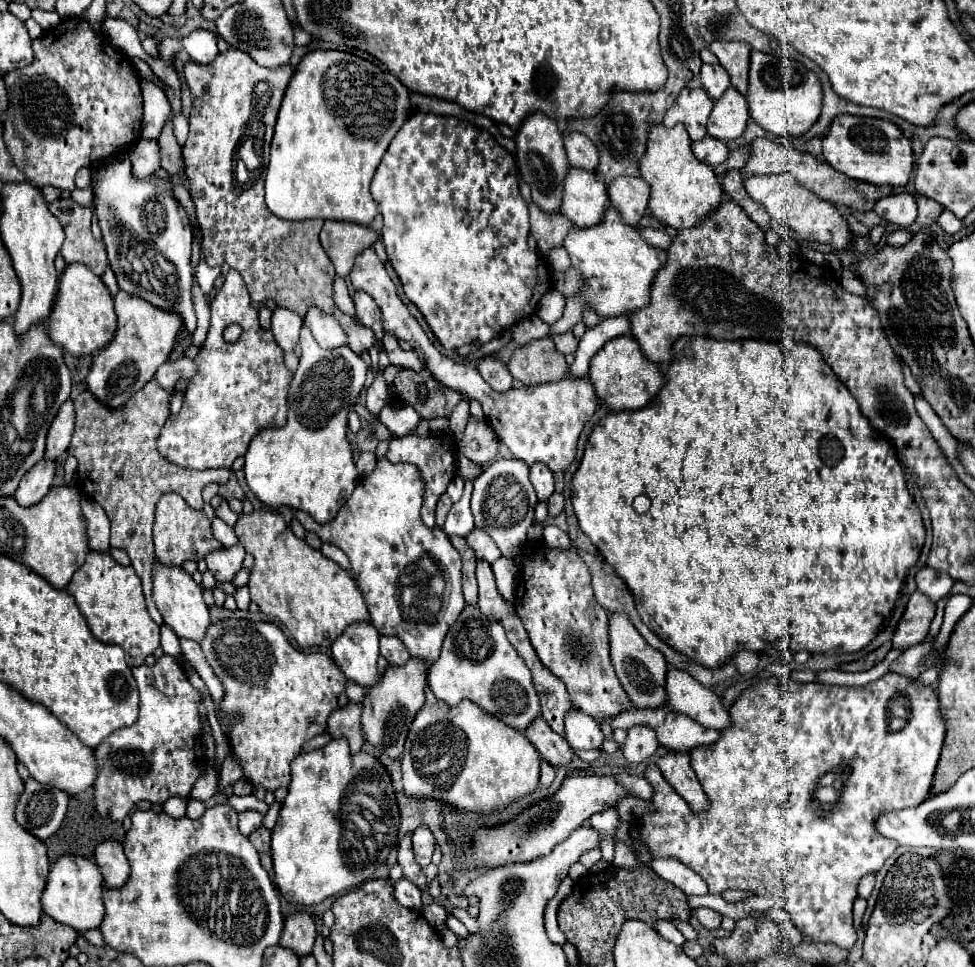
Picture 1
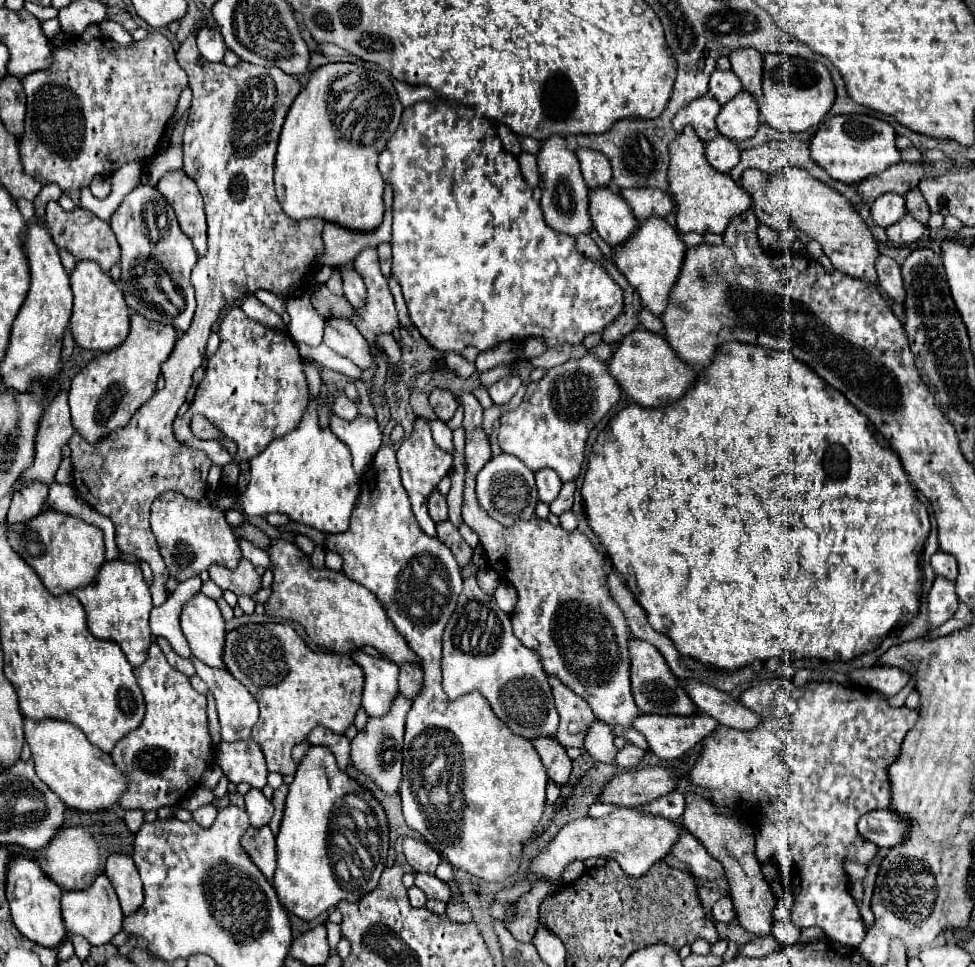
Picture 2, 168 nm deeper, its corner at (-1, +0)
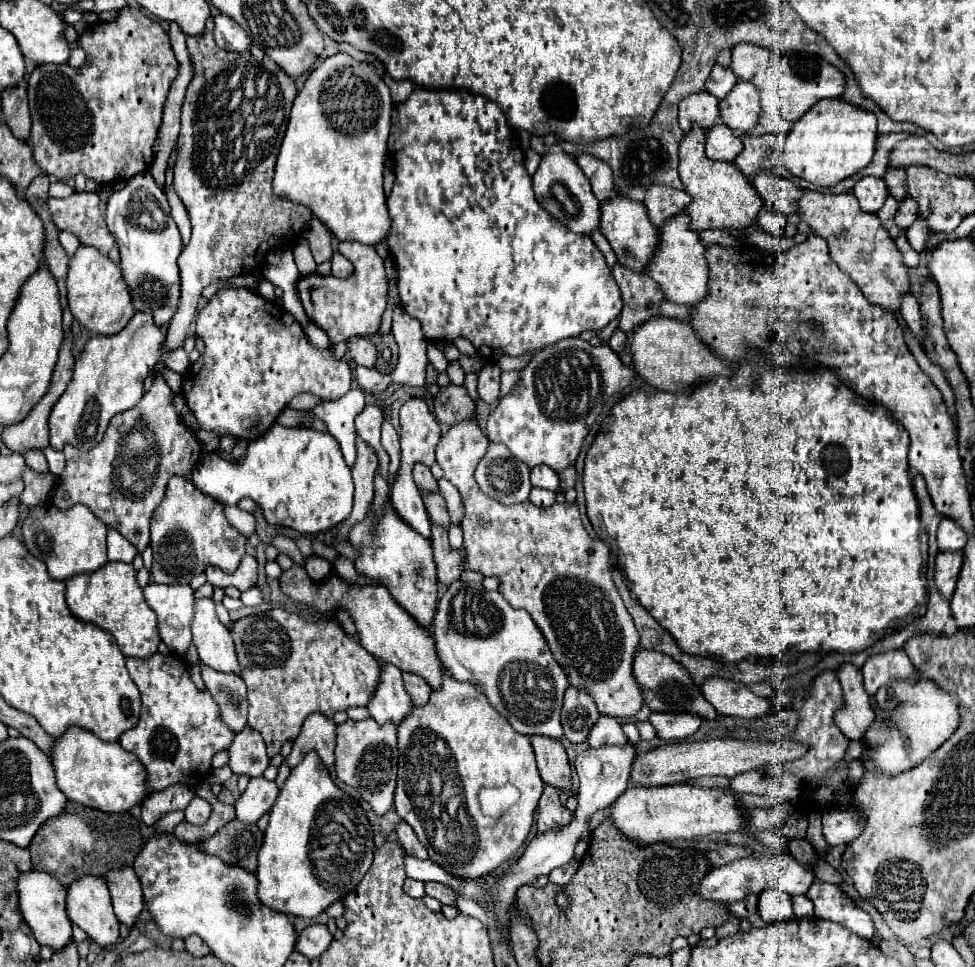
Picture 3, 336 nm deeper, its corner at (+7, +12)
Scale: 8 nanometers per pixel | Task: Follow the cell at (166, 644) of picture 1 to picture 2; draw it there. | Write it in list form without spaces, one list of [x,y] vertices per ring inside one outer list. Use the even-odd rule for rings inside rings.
[[[200,577],[178,583],[178,587],[168,595],[168,599],[160,607],[154,607],[150,613],[152,635],[164,637],[170,643],[170,647],[185,659],[191,657],[191,650],[180,629],[180,615],[182,615],[184,605],[192,599],[192,595],[200,593],[200,587],[202,587]]]

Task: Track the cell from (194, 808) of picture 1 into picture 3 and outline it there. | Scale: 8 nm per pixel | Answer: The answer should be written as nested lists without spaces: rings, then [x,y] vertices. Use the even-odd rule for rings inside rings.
[[[194,797],[190,801],[190,805],[186,807],[184,815],[186,815],[188,823],[192,823],[192,825],[204,825],[208,821],[208,817],[210,817],[210,803],[204,801],[204,799],[200,799],[200,797]]]

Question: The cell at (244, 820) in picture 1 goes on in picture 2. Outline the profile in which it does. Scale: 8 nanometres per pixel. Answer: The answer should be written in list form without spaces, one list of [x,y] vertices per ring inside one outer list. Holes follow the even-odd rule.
[[[250,789],[246,793],[246,811],[250,815],[250,825],[262,827],[262,825],[268,825],[268,821],[272,819],[274,805],[262,795],[262,791]]]

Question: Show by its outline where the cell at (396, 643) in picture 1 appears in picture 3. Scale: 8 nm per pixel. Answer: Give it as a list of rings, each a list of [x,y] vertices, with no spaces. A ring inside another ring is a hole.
[[[404,671],[402,677],[404,677],[404,689],[410,695],[410,699],[414,701],[414,705],[418,705],[418,707],[424,705],[430,697],[430,685],[422,677],[418,677],[416,673],[406,673]]]

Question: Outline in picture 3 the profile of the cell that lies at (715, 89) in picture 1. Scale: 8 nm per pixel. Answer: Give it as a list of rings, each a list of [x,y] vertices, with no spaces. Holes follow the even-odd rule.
[[[714,65],[714,69],[710,71],[710,77],[706,79],[706,91],[718,99],[724,99],[734,85],[736,85],[736,77],[732,69],[722,65]]]

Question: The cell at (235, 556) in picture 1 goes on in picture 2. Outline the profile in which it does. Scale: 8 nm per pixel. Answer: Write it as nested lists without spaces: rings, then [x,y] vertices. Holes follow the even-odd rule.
[[[242,559],[242,565],[238,569],[230,571],[220,565],[210,567],[210,579],[222,589],[222,591],[232,591],[236,595],[248,595],[252,597],[262,589],[262,579],[258,577],[254,565],[248,559]]]

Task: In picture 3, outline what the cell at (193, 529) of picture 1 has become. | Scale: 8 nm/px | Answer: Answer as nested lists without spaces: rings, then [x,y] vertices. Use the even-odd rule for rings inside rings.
[[[172,477],[168,481],[164,499],[150,519],[150,547],[154,553],[154,565],[150,577],[154,583],[190,583],[190,579],[202,573],[208,565],[216,565],[226,573],[234,573],[246,545],[246,537],[238,533],[224,517],[222,503],[200,493],[190,479]]]

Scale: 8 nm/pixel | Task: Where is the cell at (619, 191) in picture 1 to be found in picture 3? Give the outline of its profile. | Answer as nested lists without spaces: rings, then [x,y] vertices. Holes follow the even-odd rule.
[[[650,185],[644,195],[644,205],[648,209],[650,221],[658,227],[668,217],[684,211],[684,207],[690,203],[690,195],[686,191],[676,191],[672,187],[664,185]]]

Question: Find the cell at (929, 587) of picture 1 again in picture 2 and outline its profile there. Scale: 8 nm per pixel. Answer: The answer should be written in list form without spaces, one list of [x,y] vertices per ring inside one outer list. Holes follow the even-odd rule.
[[[936,551],[932,557],[932,567],[936,571],[936,575],[948,577],[948,579],[956,579],[958,575],[958,563],[954,557],[950,557],[950,553],[944,551]]]

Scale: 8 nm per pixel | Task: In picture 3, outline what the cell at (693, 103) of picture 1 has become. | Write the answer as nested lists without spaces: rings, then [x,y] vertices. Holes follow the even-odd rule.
[[[698,91],[682,99],[678,105],[678,125],[684,133],[690,131],[692,123],[698,123],[702,129],[710,129],[716,125],[718,117],[718,99],[708,91]]]

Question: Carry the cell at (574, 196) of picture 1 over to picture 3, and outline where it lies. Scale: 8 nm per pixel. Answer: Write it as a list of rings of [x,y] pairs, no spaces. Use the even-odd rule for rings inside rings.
[[[614,195],[600,203],[600,231],[612,245],[612,251],[616,253],[616,259],[620,265],[628,265],[632,271],[642,273],[646,263],[650,261],[650,255],[654,253],[654,245],[658,243],[658,229],[650,223],[646,207],[638,201],[630,201],[622,195]]]

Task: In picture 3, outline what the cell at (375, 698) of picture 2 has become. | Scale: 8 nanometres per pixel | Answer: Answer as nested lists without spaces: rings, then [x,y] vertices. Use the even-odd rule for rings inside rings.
[[[384,661],[380,663],[378,685],[366,707],[370,717],[374,717],[380,725],[386,721],[392,721],[398,725],[412,711],[414,705],[404,691],[402,671],[396,665],[390,665]]]

